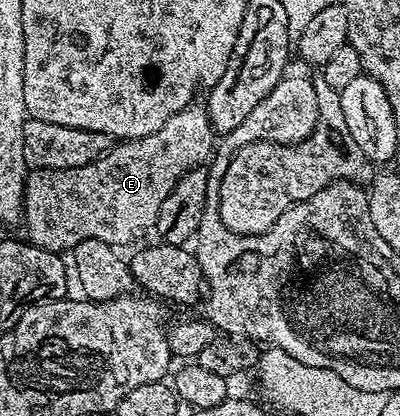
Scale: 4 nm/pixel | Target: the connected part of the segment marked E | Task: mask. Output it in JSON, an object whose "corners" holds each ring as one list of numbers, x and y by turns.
{"corners":[[193,102,188,105,187,108,184,108,183,111,179,112,174,116,174,118,170,118,170,122,166,122,166,126,162,126,162,130,154,130,154,134,146,134,142,138,138,138,137,140,126,140,120,143,117,143,115,147,113,147,111,152,106,153,103,158,100,160,95,160,93,164,87,164,86,166,78,166,77,168,67,168,66,170,58,170,57,168,38,168,32,171,29,171,27,173,25,182,24,182,24,206,22,209,22,224,25,224,26,227,28,227,28,236,27,239,31,241,31,243,37,244,39,248,44,248,48,252,59,252,63,253,65,251,64,248,67,248,67,250,72,250,74,247,76,247,77,244,80,244,83,242,83,240,86,239,100,239,104,243,111,244,113,246,121,246,120,244,132,244,135,242,136,239,139,238,140,235,143,234,144,231,149,228,149,230,155,229,156,226,156,219,158,218,158,210,162,210,162,202,166,202,166,198,170,194,170,190,174,190,174,186,178,183,183,176,188,173,189,170,192,168,198,168,201,167,213,155,214,152,214,133,212,131,212,123,210,122,210,118,208,117,208,109,205,107,203,103,200,102]]}

